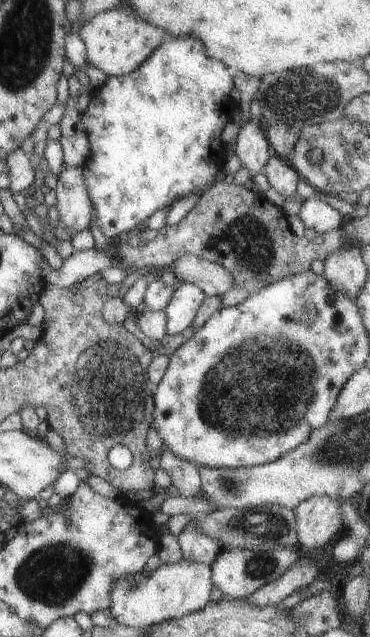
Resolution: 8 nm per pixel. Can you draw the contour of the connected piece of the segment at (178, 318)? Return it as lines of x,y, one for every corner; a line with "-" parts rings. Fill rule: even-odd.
179,282
164,310
167,314
167,334
176,336
191,326
206,297
204,291
200,290
196,284

